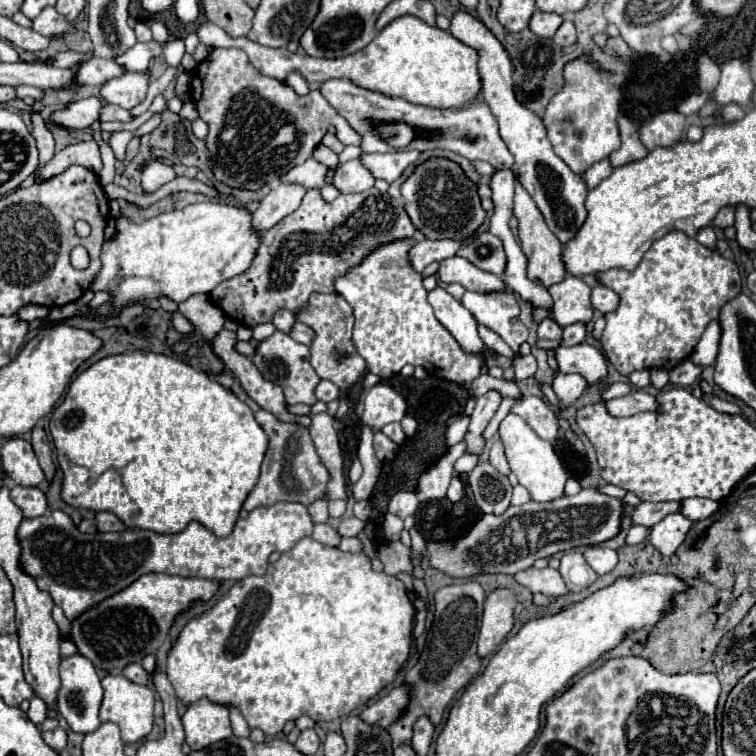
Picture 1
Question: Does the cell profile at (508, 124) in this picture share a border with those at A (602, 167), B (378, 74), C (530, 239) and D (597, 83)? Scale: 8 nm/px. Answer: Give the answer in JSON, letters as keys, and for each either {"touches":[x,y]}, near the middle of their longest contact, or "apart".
{"A":{"touches":[585,184]},"B":{"touches":[476,56]},"C":{"touches":[540,212]},"D":{"touches":[556,153]}}

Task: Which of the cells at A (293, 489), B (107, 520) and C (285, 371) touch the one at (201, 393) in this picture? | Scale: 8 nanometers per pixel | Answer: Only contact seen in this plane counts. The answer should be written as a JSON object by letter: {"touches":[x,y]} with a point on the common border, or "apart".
{"A":{"touches":[263,458]},"B":{"touches":[115,515]},"C":"apart"}

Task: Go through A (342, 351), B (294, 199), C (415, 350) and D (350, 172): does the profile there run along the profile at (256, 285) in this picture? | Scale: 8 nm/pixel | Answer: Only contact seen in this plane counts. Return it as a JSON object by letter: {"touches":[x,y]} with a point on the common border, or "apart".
{"A":{"touches":[312,293]},"B":{"touches":[286,216]},"C":{"touches":[365,257]},"D":{"touches":[358,191]}}

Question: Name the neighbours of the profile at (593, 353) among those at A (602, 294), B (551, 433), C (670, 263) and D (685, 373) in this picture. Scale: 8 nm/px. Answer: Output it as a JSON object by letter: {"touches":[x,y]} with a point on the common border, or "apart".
{"A":"apart","B":"apart","C":{"touches":[602,352]},"D":"apart"}

